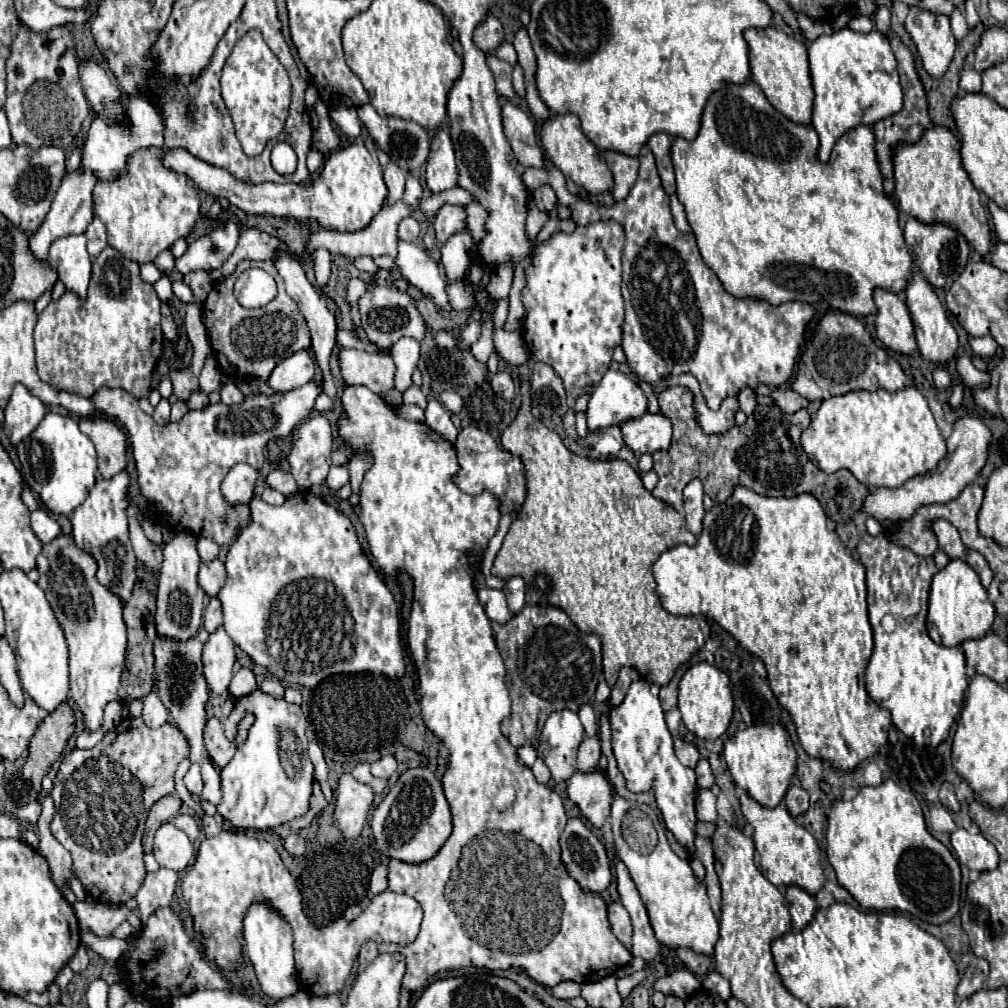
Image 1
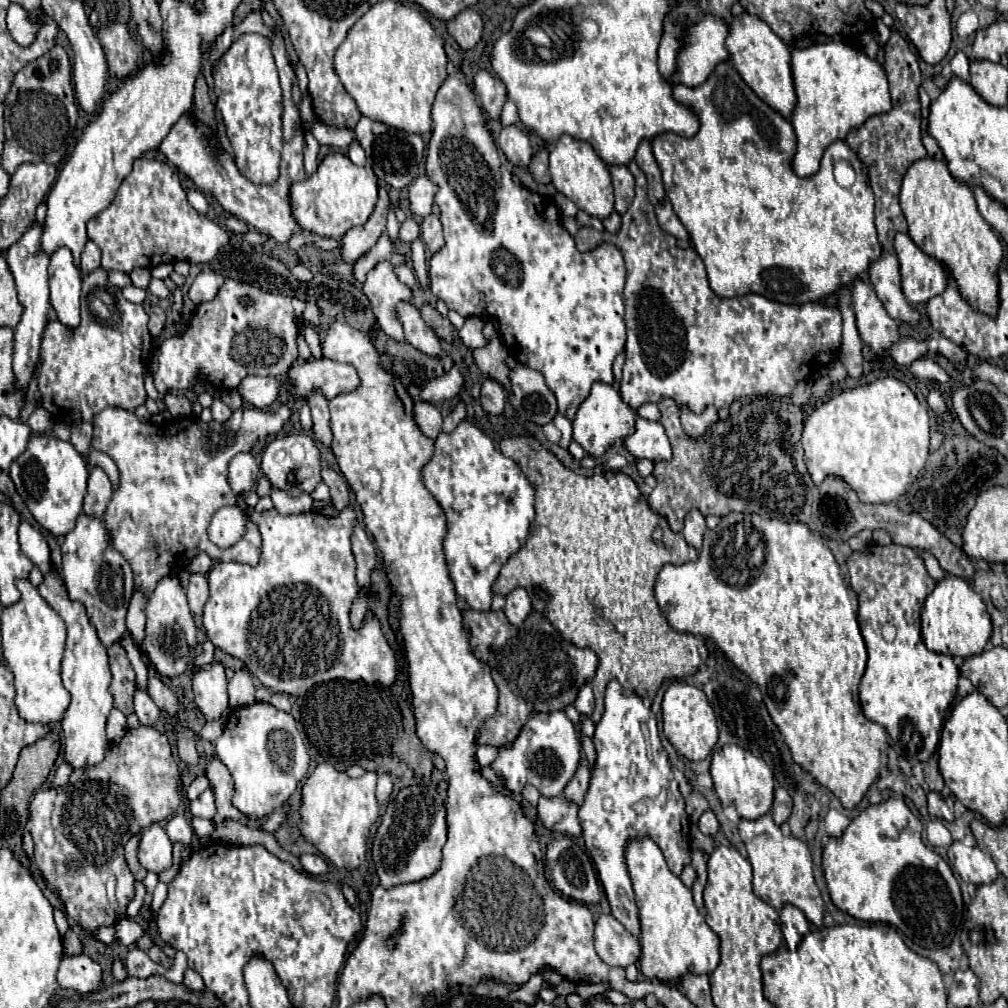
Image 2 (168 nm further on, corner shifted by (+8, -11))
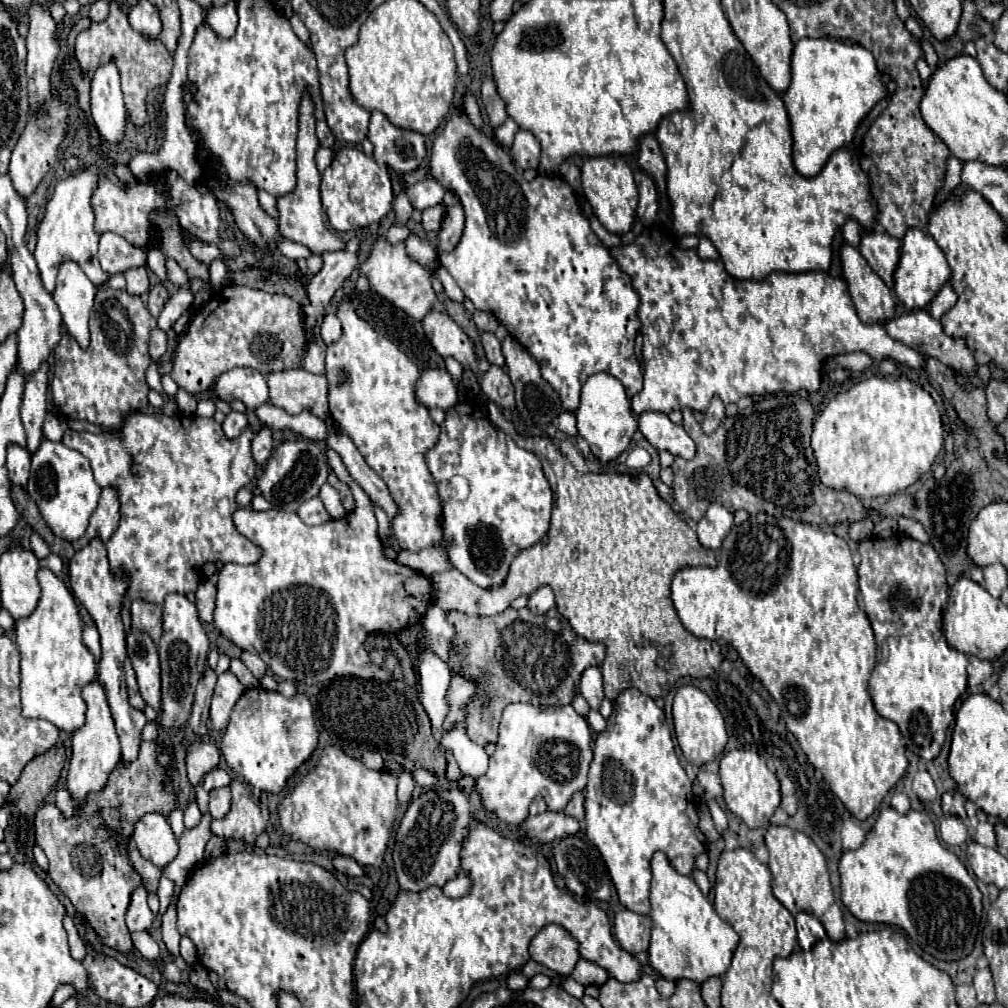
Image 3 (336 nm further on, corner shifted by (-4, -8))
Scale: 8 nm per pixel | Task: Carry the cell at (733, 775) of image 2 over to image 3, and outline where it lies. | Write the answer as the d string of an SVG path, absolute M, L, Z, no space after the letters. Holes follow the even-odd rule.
M729 751L721 759L721 785L727 807L749 827L765 827L781 803L779 779L755 751Z

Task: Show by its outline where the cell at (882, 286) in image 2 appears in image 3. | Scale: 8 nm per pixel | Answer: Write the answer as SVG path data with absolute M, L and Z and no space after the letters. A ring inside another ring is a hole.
M871 231L863 233L859 251L869 263L869 267L883 279L883 283L893 289L893 275L901 259L901 243L895 237L889 237L885 231Z

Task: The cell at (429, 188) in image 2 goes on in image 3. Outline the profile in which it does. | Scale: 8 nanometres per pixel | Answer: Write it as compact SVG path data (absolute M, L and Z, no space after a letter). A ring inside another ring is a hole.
M423 179L413 187L409 187L409 193L407 193L411 205L419 211L439 205L443 195L445 195L445 189L435 179Z

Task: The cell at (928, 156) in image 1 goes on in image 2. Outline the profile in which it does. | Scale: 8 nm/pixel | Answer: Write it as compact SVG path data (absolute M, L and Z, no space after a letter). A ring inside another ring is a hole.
M927 156L907 170L901 184L901 208L913 242L949 270L959 294L975 312L995 318L999 310L997 270L1003 260L1003 244L979 214L971 186L957 182L945 160Z

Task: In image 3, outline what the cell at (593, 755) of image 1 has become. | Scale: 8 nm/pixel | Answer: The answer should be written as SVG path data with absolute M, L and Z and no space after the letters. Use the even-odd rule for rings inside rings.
M577 791L577 793L569 799L569 803L567 803L567 807L565 807L563 811L565 811L567 815L583 821L583 813L585 813L583 803L585 803L585 791Z

